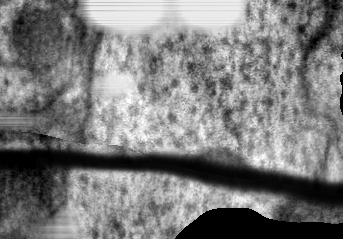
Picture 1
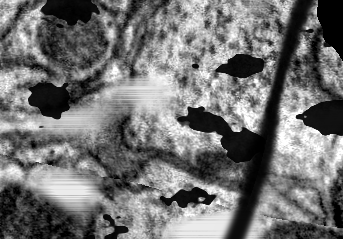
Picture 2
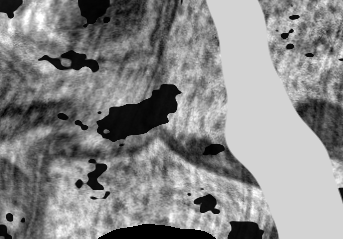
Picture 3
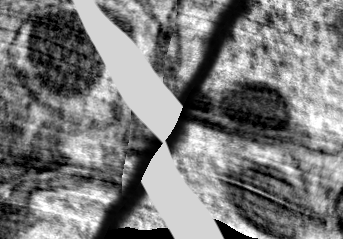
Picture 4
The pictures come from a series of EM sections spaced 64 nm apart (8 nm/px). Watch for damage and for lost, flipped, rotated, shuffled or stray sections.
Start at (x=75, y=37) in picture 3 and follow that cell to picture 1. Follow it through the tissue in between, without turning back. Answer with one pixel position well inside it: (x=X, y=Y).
(x=25, y=16)

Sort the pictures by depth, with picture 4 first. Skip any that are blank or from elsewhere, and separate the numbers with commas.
4, 3, 2, 1

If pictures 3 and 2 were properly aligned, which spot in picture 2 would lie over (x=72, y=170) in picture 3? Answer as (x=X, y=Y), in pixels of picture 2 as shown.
(x=107, y=201)

